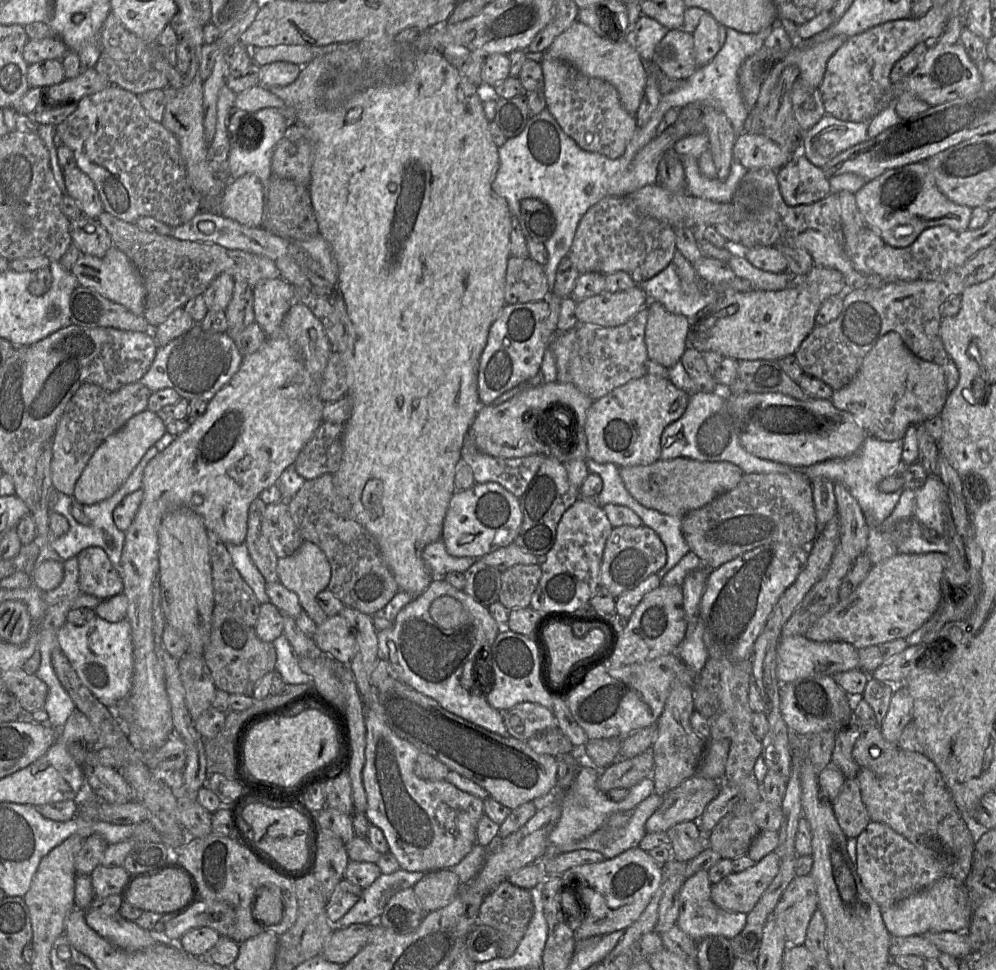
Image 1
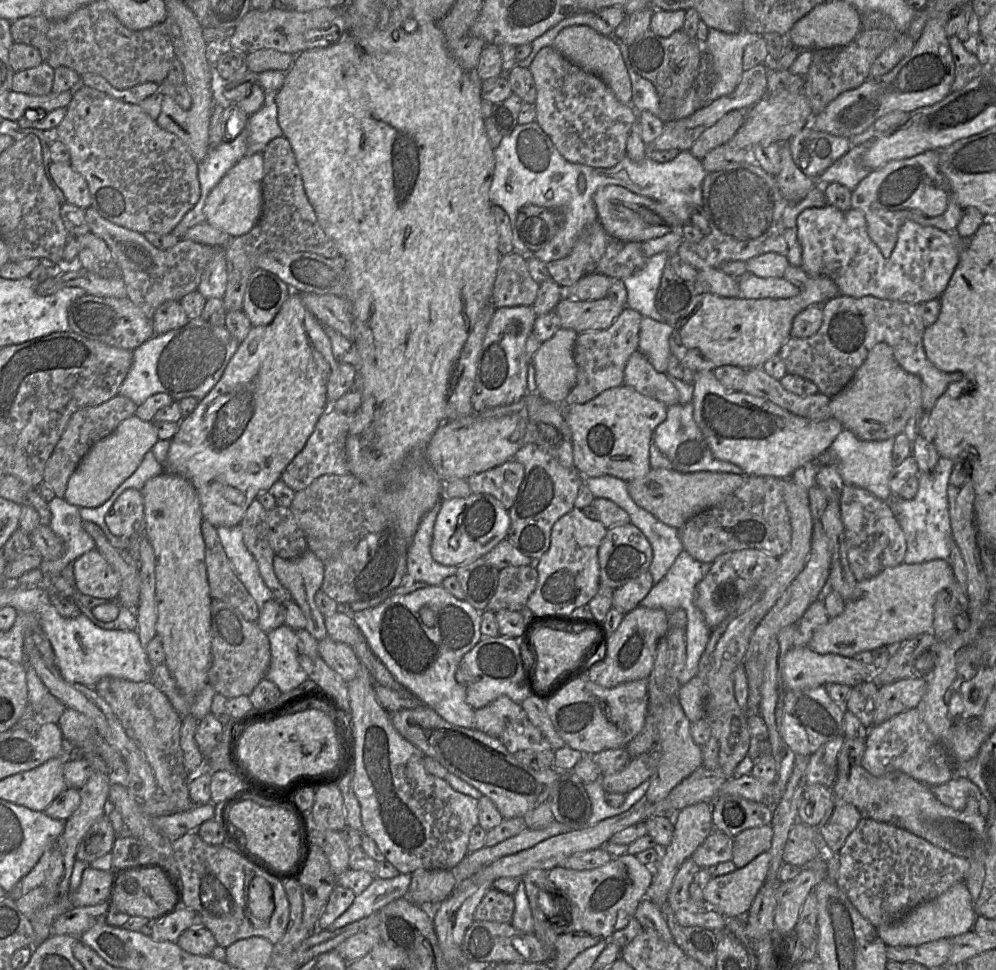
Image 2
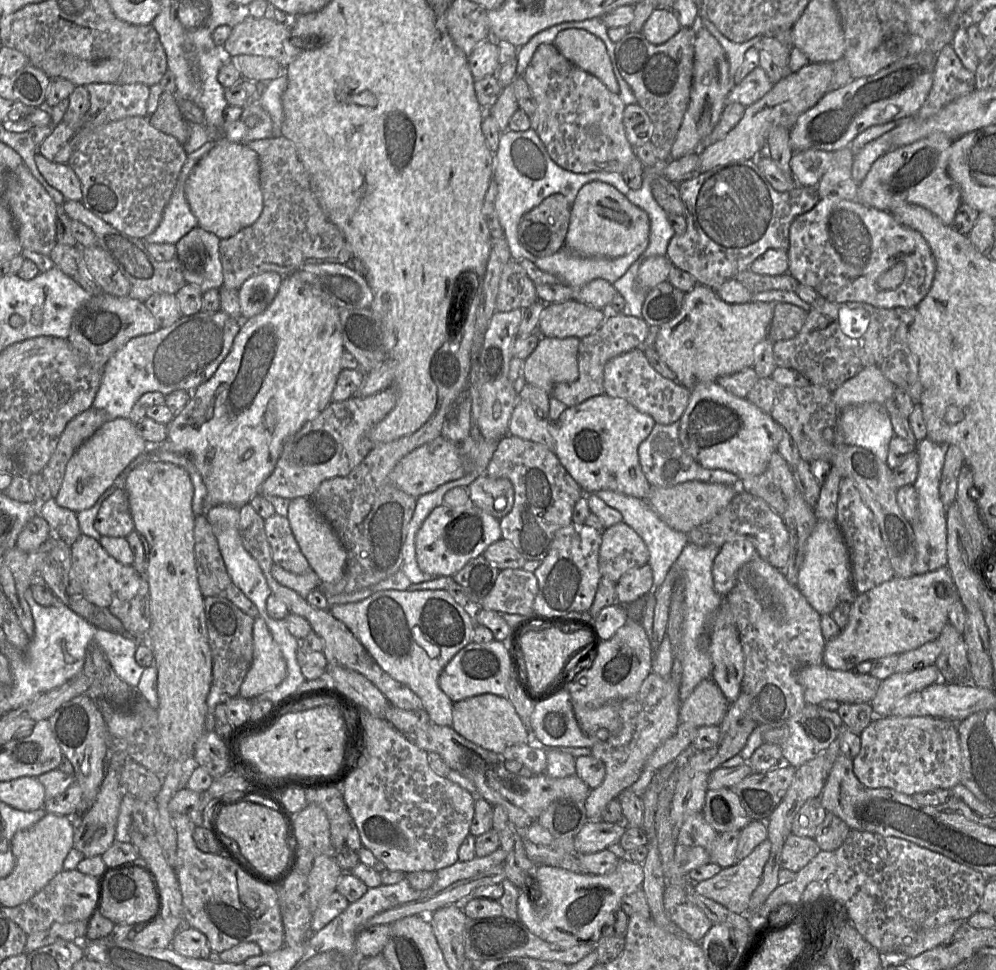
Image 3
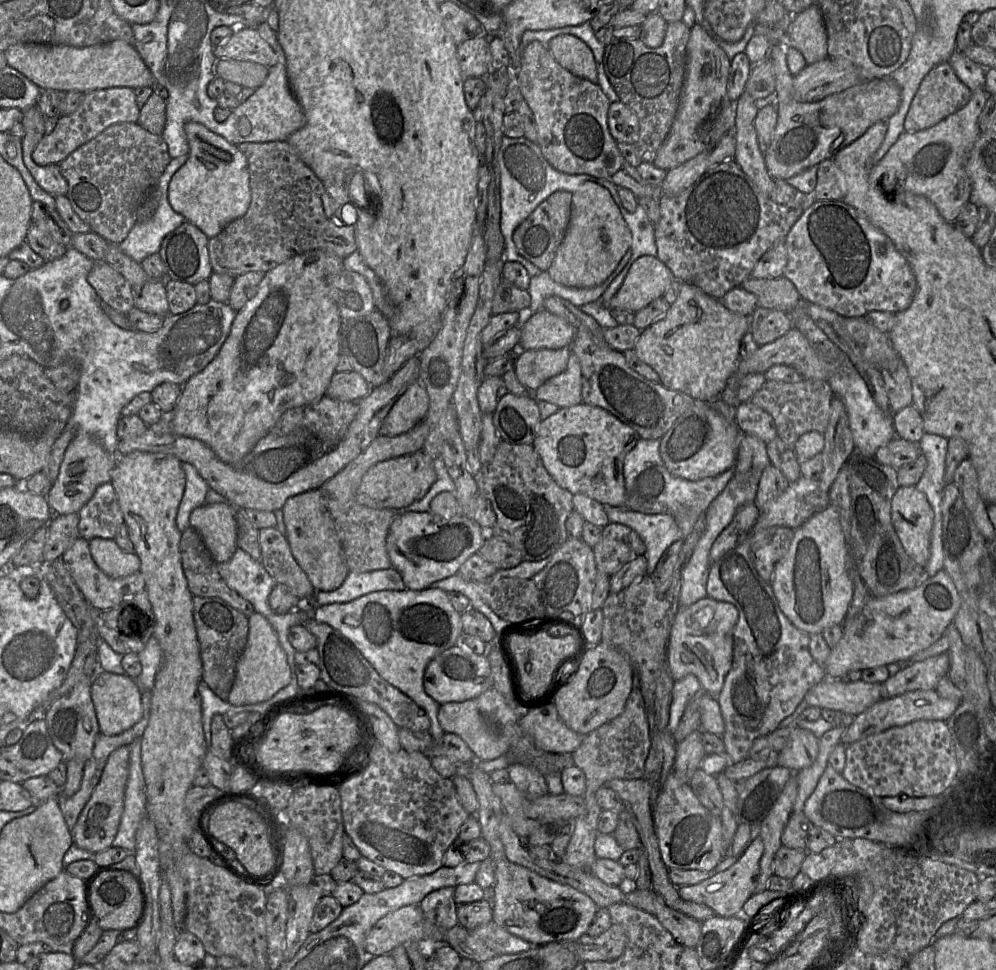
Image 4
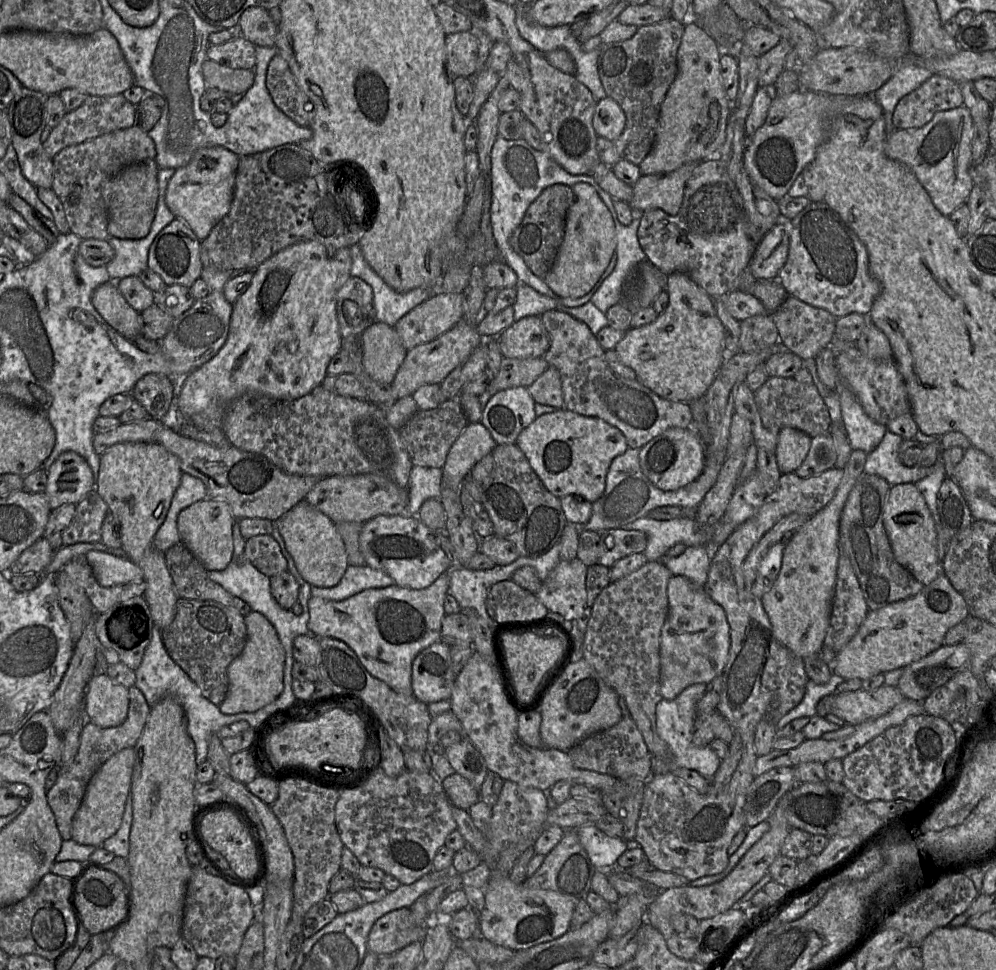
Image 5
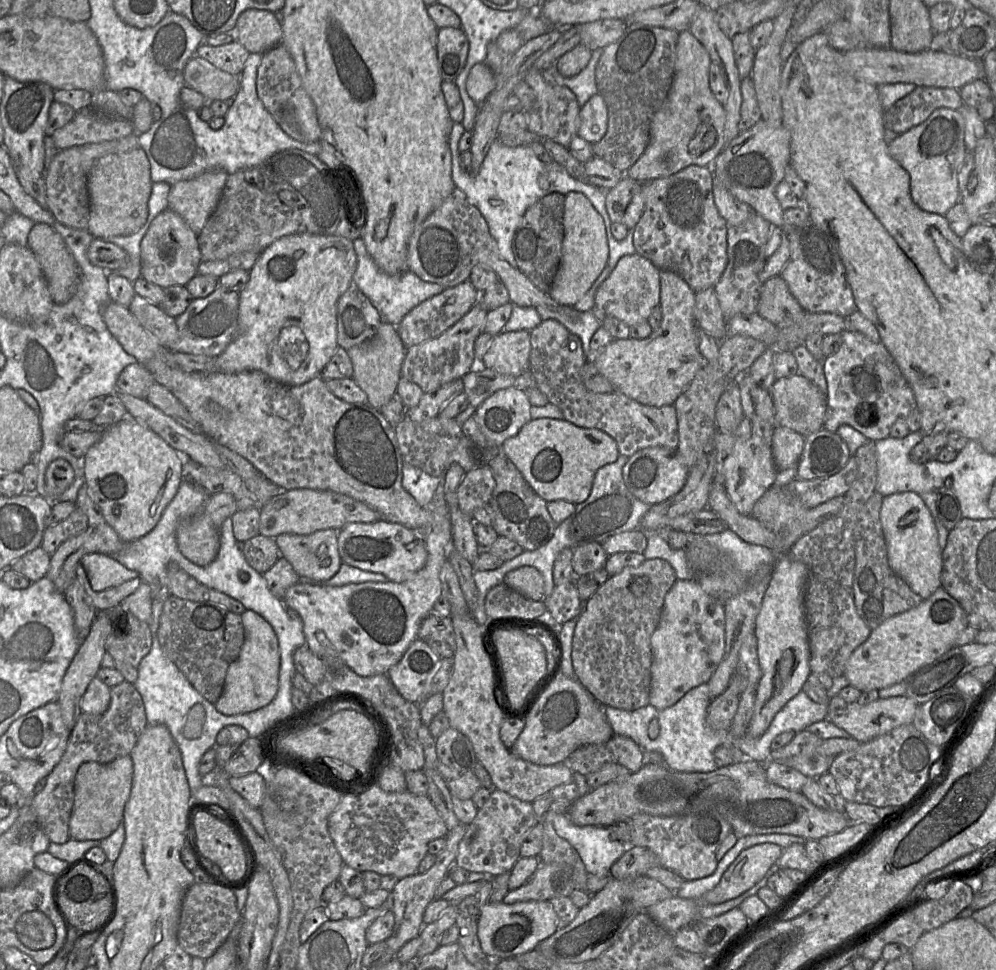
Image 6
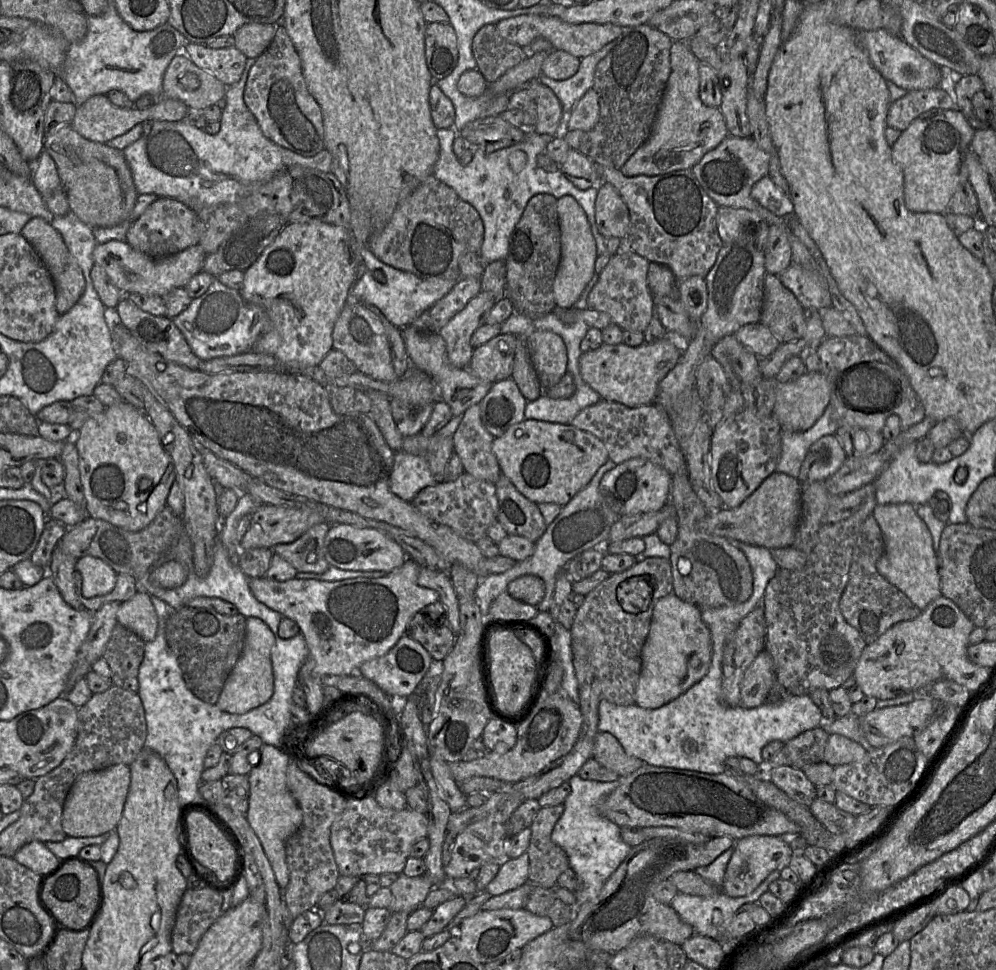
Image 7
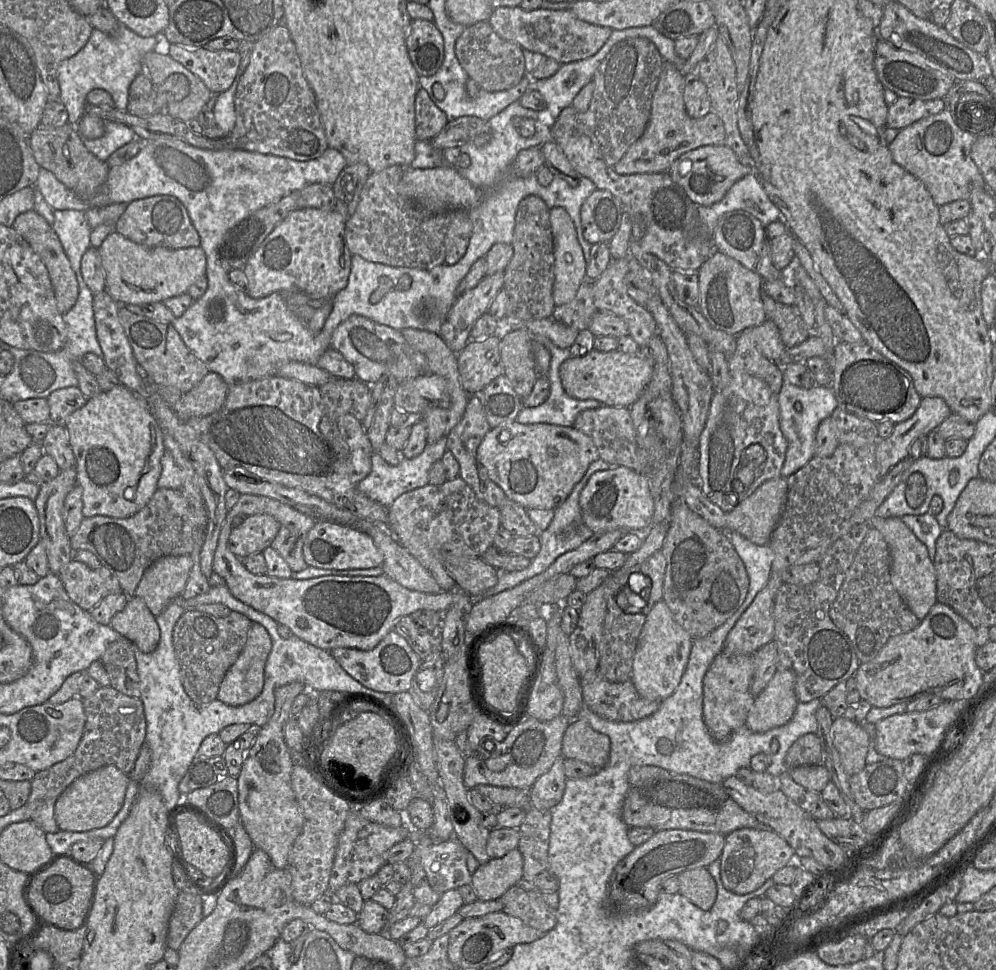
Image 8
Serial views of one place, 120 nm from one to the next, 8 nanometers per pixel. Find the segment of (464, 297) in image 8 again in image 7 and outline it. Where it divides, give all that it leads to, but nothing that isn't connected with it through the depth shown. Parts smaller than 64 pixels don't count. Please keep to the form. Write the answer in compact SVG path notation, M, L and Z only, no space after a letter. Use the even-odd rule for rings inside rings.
M480 291L440 329L439 334L446 343L451 364L462 369L469 366L474 350L471 337L477 328L487 323L487 317L497 300L492 293Z

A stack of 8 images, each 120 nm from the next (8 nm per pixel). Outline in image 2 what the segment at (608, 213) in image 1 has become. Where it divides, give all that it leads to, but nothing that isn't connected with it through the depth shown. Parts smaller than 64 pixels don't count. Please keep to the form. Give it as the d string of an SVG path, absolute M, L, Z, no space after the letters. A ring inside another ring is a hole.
M597 220L585 227L566 257L549 262L546 267L550 277L565 291L569 291L579 279L589 274L598 273L611 279L625 279L642 269L649 258L643 253L642 243L623 241L609 235Z

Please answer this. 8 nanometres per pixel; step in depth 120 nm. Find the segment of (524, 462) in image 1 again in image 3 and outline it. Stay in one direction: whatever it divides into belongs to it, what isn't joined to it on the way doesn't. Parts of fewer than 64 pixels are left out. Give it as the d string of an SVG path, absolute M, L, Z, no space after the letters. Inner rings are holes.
M481 475L468 487L469 499L475 506L500 520L514 504L514 487L507 478Z

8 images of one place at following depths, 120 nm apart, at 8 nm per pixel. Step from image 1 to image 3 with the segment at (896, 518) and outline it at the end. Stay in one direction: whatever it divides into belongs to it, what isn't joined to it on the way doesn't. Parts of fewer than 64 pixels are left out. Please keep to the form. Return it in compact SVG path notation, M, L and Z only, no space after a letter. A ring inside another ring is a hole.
M929 438L918 442L919 472L913 484L919 499L918 518L912 527L915 535L916 560L914 574L925 574L947 565L947 522L946 508L940 497L940 482L946 453L950 445L935 443Z

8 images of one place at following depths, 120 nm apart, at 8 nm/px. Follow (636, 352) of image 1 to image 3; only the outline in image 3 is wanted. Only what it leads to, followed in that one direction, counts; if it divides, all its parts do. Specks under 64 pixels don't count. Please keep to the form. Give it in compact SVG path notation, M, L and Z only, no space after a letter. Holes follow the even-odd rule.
M624 313L608 314L600 327L580 339L578 346L579 377L573 382L555 384L550 397L560 400L568 407L578 405L590 397L604 394L604 367L612 358L641 347L648 335L649 326L641 317Z

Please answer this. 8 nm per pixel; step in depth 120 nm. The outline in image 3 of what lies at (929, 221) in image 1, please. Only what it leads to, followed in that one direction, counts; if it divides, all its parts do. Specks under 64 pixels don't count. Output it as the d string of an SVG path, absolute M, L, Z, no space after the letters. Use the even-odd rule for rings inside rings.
M934 133L911 144L894 147L880 156L859 183L855 201L889 211L905 204L922 206L951 226L959 206L961 192L948 171L949 150L954 139Z

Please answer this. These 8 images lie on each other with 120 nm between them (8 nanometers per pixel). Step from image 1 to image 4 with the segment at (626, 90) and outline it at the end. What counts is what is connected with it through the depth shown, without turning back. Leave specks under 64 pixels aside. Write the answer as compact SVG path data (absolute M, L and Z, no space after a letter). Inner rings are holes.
M562 34L548 43L554 59L573 75L597 84L597 65L592 50L581 39Z

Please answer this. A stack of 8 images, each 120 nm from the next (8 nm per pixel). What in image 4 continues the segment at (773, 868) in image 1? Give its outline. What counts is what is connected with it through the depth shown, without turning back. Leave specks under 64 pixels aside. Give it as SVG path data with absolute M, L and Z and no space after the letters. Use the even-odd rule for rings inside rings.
M758 835L747 845L738 860L725 871L716 873L698 884L678 887L680 897L685 901L708 906L714 911L716 916L734 917L755 891L763 852L764 837L763 835Z

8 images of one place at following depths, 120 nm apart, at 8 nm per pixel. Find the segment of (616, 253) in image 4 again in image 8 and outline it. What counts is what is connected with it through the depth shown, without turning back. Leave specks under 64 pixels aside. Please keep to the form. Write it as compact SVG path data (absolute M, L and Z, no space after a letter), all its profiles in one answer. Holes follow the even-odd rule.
M555 207L550 221L555 252L553 298L555 305L560 306L574 299L586 279L587 260L569 213L563 207Z

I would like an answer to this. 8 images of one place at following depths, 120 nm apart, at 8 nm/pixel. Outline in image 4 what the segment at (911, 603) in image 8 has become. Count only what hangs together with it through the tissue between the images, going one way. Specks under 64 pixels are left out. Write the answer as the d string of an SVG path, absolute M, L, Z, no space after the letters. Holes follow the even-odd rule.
M900 486L891 502L891 520L906 553L921 567L925 567L930 555L930 540L934 512L926 495L915 486Z

